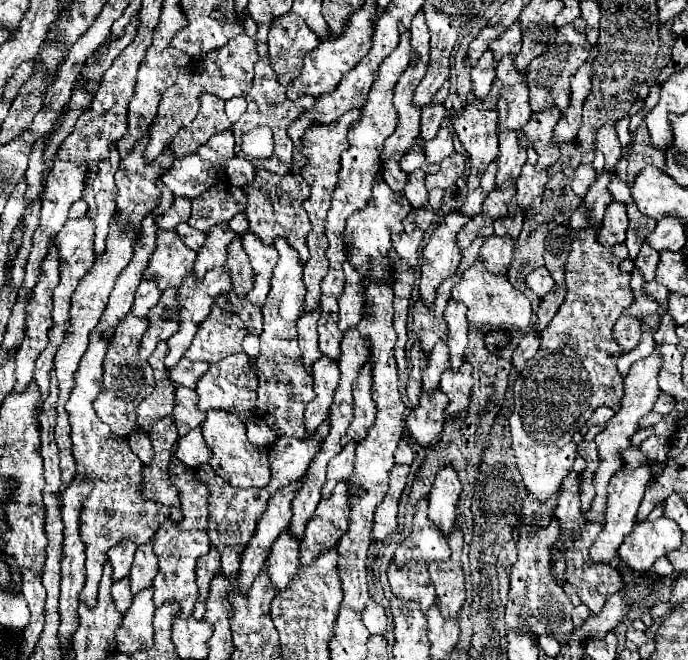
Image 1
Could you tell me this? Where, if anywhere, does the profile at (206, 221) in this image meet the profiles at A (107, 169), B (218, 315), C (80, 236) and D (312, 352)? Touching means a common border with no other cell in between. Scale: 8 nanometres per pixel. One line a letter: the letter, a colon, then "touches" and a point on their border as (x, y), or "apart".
A: apart
B: apart
C: apart
D: apart

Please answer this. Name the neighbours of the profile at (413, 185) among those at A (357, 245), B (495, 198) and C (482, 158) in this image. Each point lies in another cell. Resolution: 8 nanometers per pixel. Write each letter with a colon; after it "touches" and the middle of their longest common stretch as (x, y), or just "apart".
A: touches (407, 200)
B: apart
C: apart

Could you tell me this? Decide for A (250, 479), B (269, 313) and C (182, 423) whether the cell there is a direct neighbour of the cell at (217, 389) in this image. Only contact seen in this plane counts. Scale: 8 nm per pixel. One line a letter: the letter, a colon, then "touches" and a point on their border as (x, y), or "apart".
A: touches (228, 412)
B: touches (257, 396)
C: touches (197, 402)

